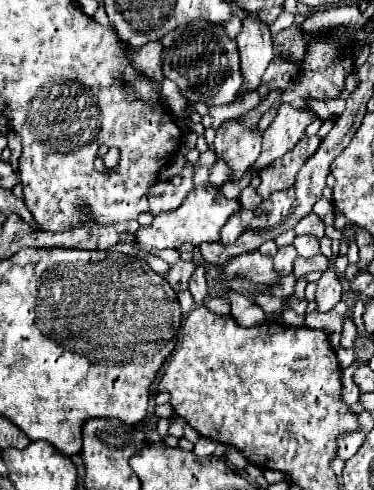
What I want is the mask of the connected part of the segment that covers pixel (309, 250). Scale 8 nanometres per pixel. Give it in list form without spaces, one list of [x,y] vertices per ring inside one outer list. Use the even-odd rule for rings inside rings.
[[[298,235],[294,239],[294,247],[296,247],[296,251],[298,251],[300,257],[312,259],[314,255],[320,253],[320,239],[314,237],[314,235]]]

